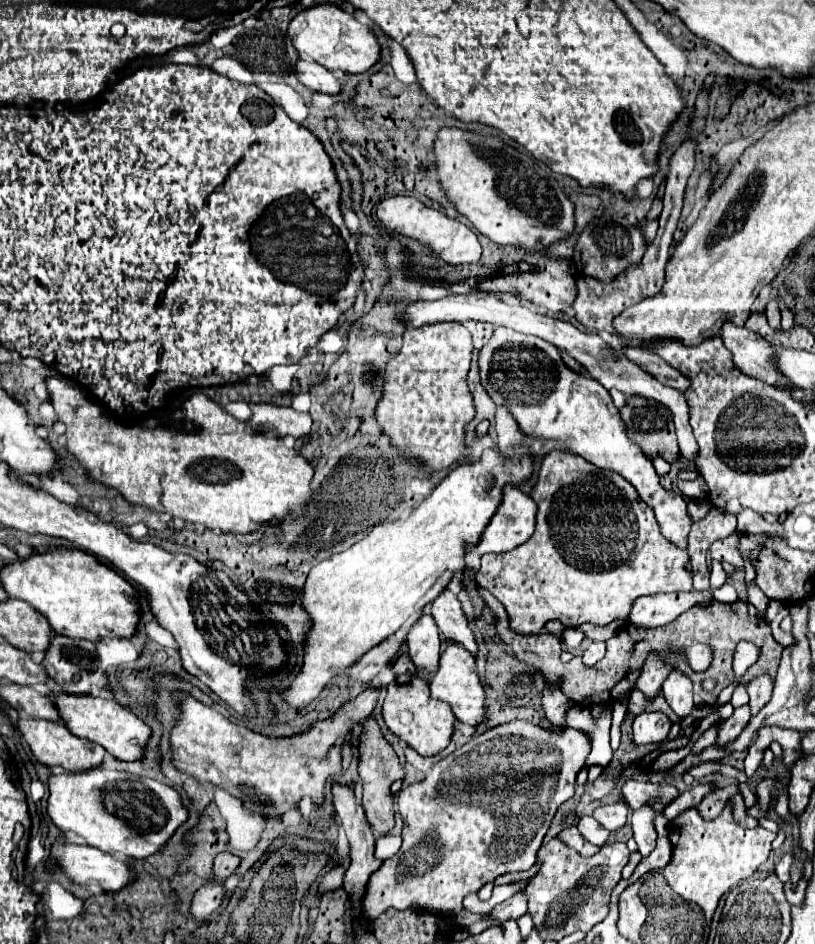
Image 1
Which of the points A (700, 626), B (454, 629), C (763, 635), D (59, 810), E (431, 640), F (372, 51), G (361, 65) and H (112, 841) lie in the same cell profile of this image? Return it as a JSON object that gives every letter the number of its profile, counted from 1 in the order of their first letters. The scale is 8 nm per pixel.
{"A":1,"B":2,"C":1,"D":3,"E":4,"F":5,"G":5,"H":3}

